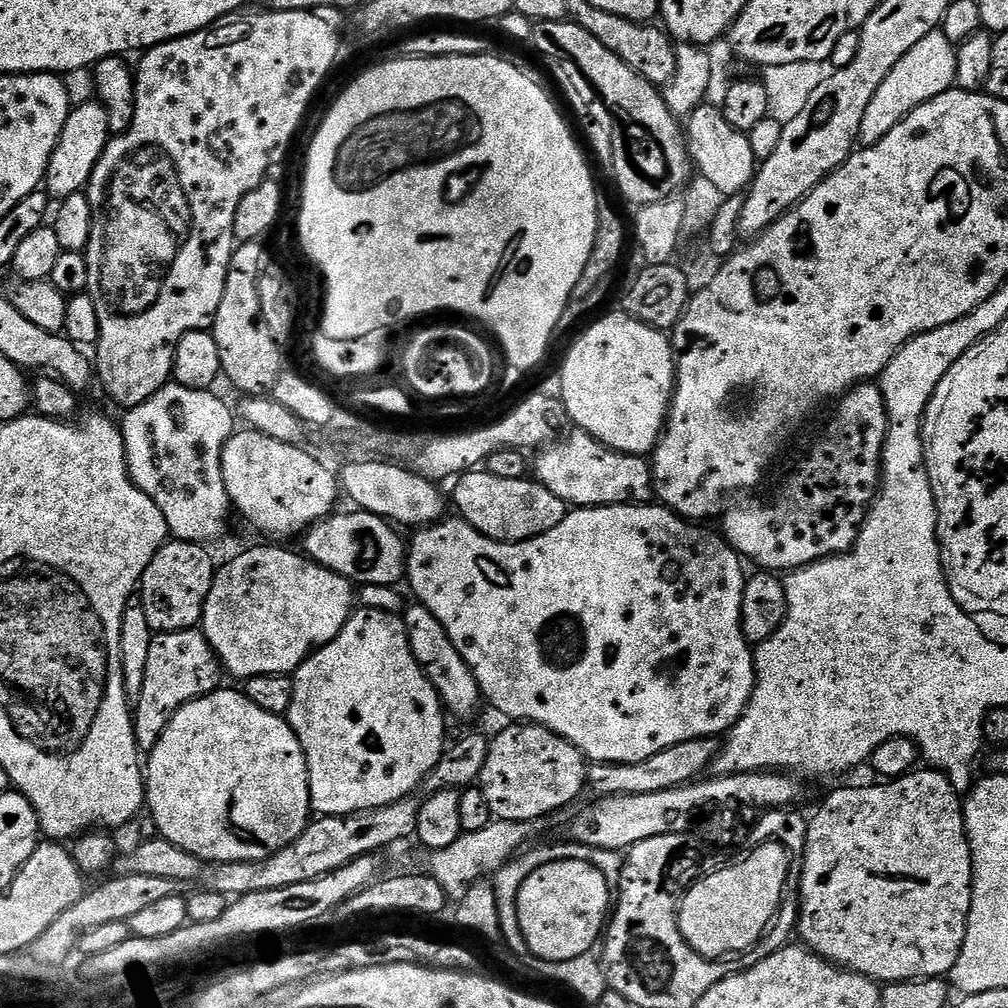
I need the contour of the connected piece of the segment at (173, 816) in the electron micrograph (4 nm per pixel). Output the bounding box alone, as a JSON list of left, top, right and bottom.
[146,686,312,864]

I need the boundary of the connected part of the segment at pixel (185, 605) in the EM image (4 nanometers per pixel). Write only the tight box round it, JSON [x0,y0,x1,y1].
[138,539,218,633]

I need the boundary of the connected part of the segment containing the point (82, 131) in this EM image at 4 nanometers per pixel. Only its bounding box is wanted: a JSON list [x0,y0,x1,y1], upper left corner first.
[46,102,109,201]

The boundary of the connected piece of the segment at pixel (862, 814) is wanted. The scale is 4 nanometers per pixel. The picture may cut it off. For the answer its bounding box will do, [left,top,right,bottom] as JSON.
[798,770,972,985]

